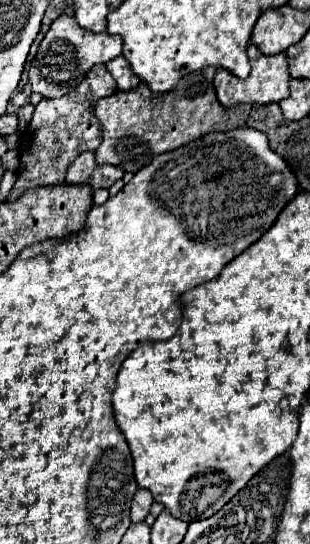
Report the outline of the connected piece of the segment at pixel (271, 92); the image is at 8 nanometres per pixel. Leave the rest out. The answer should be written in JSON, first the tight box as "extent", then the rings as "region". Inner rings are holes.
{"extent":[215,44,289,108],"region":[[[251,44],[251,74],[245,80],[239,80],[237,76],[233,76],[231,72],[227,72],[225,68],[219,68],[215,74],[215,92],[219,102],[229,108],[235,104],[271,104],[271,102],[279,102],[283,98],[289,96],[289,70],[287,70],[287,56],[285,54],[277,54],[277,56],[265,56],[261,54],[261,50]]]}

